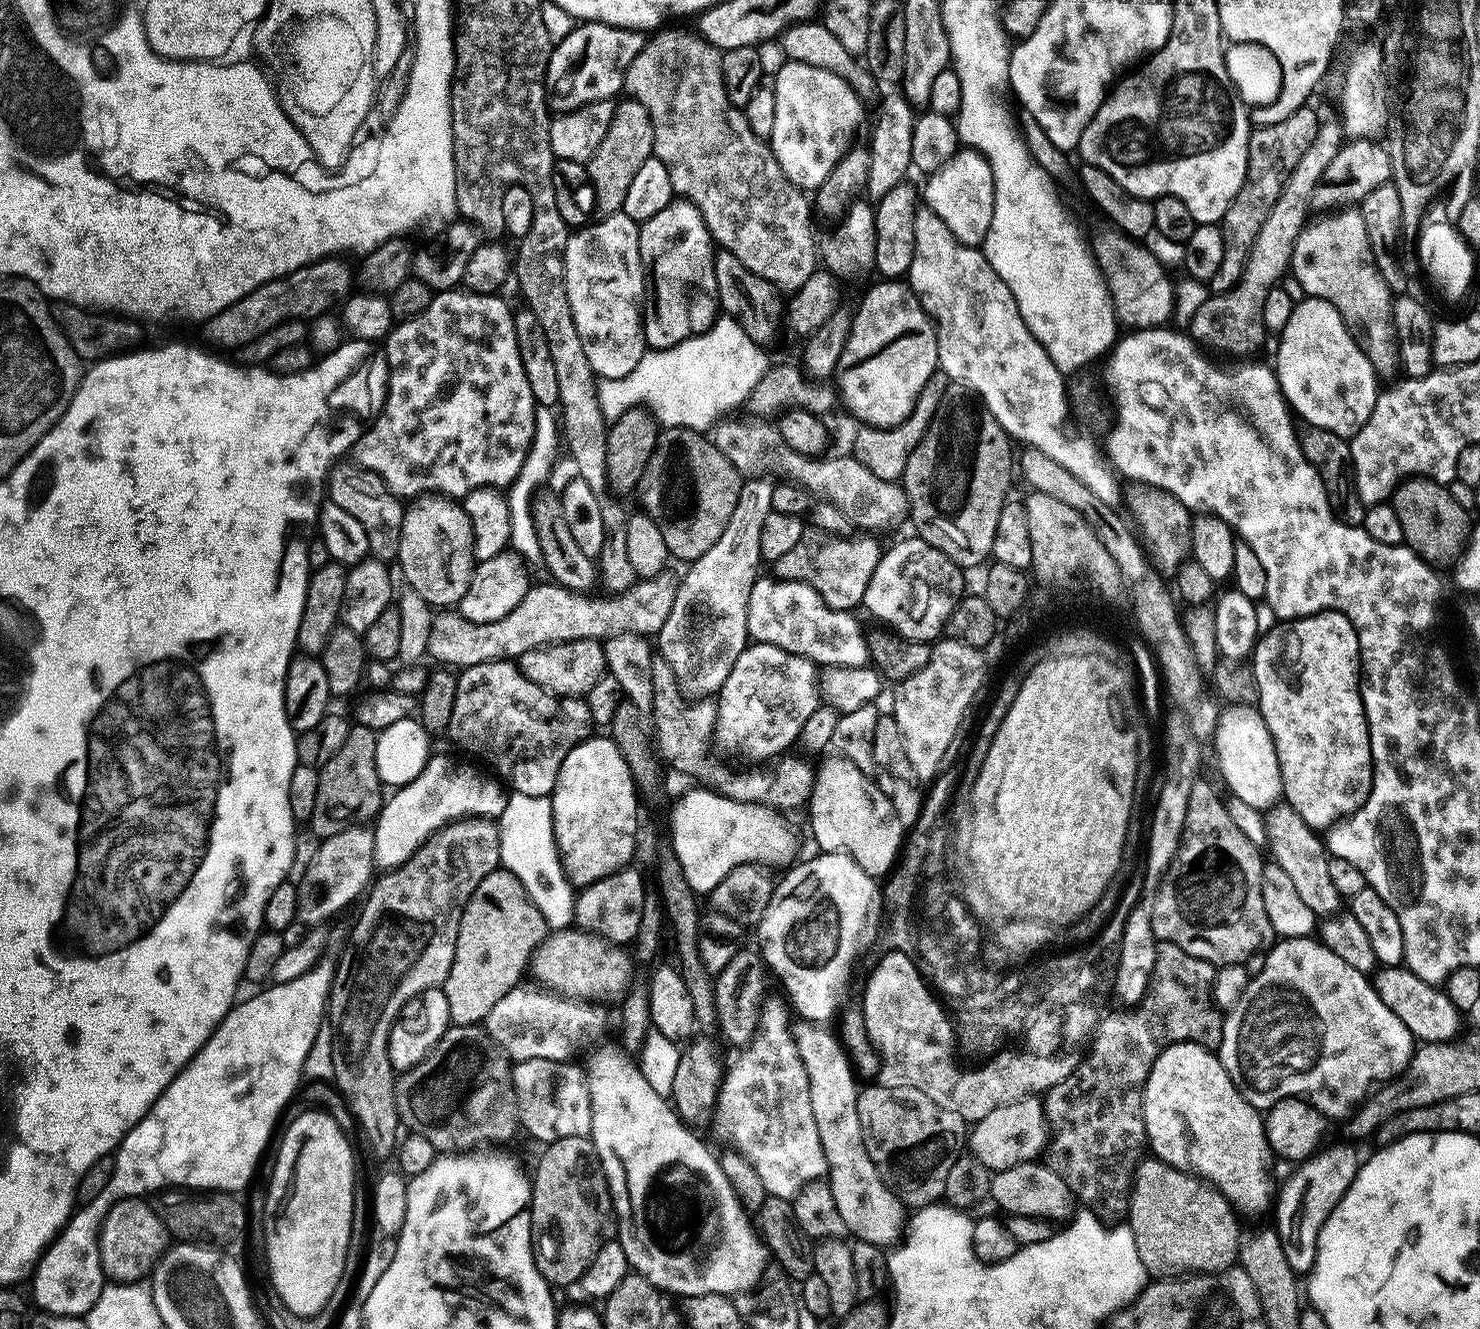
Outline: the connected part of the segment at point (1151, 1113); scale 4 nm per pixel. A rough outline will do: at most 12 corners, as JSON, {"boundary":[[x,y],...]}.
{"boundary":[[1200,1044],[1144,1083],[1155,1159],[1273,1207],[1264,1121]]}

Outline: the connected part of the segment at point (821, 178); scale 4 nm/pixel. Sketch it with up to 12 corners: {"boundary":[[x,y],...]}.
{"boundary":[[776,72],[770,147],[801,190],[823,189],[865,105],[836,73]]}

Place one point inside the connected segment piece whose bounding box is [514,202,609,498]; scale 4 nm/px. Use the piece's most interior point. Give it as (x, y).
(539, 267)

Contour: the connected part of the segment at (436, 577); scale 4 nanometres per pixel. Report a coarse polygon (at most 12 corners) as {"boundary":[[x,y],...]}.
{"boundary":[[463,503],[405,507],[398,565],[428,604],[459,605],[477,563]]}

